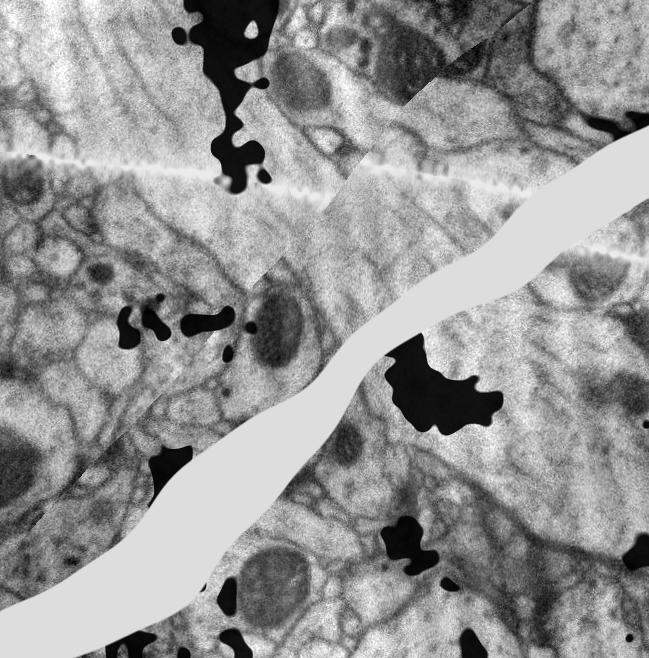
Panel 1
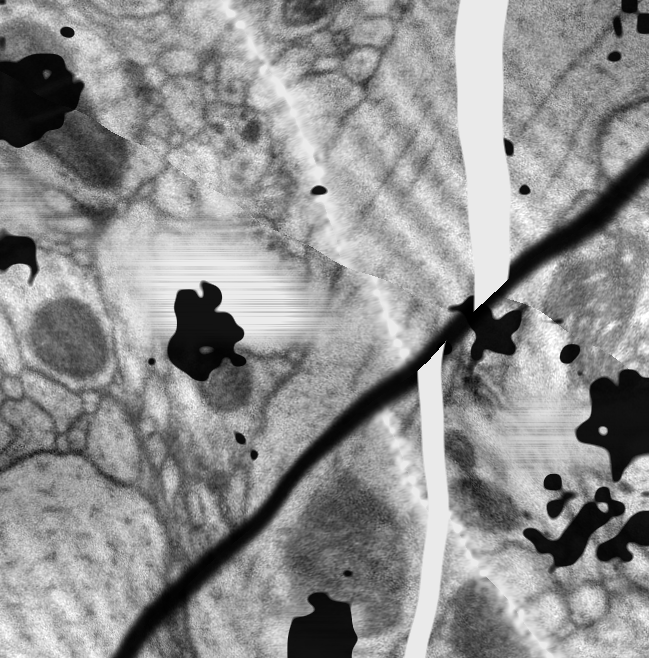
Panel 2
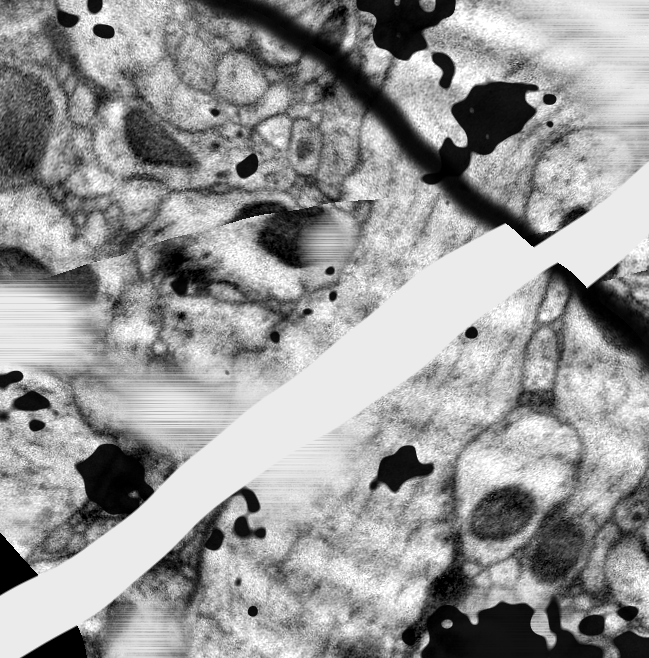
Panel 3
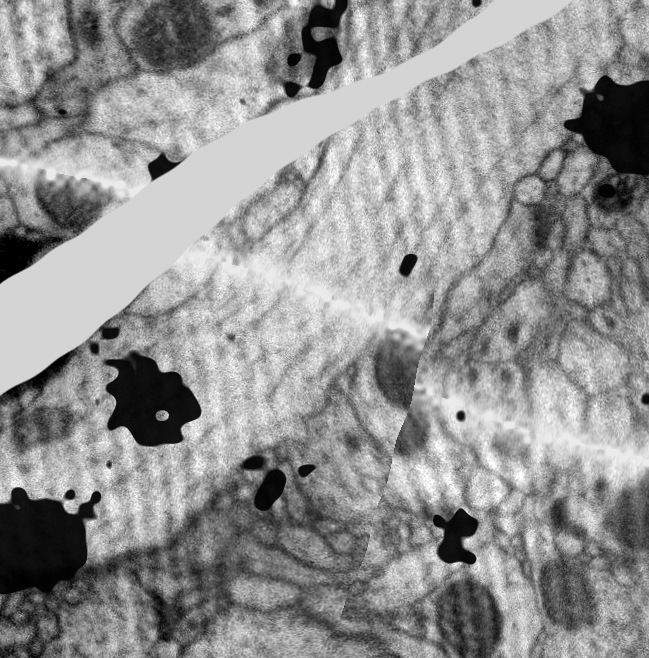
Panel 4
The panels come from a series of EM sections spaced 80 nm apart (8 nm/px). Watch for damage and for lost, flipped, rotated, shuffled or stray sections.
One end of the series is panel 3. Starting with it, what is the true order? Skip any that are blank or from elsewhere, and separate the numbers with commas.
3, 4, 1, 2

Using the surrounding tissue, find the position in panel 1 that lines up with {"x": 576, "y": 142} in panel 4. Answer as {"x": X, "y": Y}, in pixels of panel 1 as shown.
{"x": 40, "y": 123}

